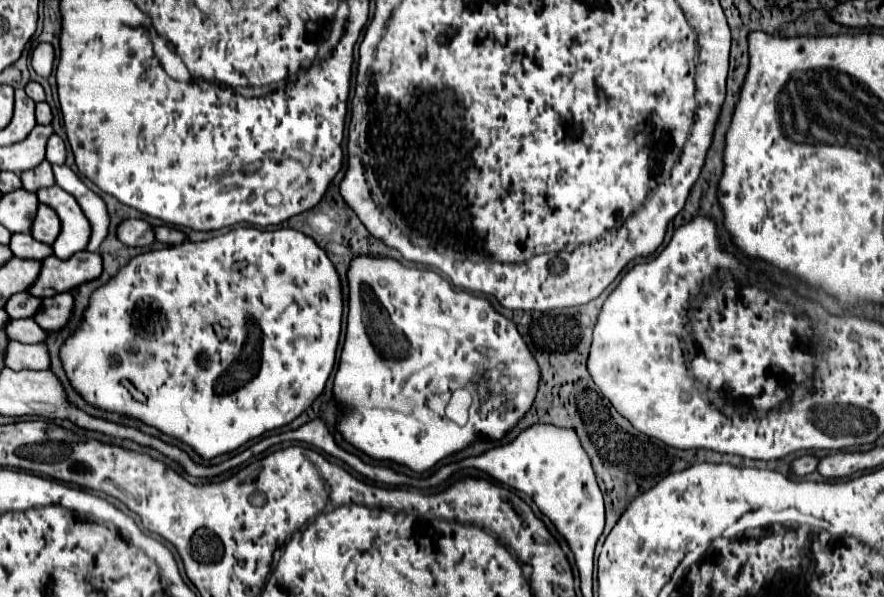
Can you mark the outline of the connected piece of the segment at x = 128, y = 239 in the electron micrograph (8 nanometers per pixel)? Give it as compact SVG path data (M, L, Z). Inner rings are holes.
M143 219L121 221L121 225L117 227L117 237L123 245L129 245L129 247L143 247L143 245L151 245L155 241L151 225Z

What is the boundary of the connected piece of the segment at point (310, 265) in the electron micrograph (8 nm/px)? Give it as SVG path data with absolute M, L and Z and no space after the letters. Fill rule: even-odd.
M239 227L207 241L185 241L181 245L167 246L165 249L147 251L143 255L133 257L125 267L117 271L115 277L111 277L105 285L97 287L91 293L89 305L83 311L83 321L61 345L59 359L63 363L71 387L91 407L103 409L107 413L119 413L149 427L155 427L159 429L159 433L175 437L177 441L191 447L201 459L211 461L219 455L237 451L239 447L243 447L255 437L261 437L267 431L275 431L283 425L289 425L321 395L335 365L335 353L341 335L341 313L343 299L337 271L327 259L325 251L311 237L293 229L259 231L255 227ZM127 385L135 385L135 389L139 389L147 399L135 401Z

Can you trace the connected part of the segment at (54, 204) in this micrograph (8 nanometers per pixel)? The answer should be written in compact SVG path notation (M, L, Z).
M57 185L37 191L37 197L41 203L49 205L61 219L61 233L51 245L55 257L69 259L73 253L83 251L87 245L91 227L87 217L79 209L77 201Z

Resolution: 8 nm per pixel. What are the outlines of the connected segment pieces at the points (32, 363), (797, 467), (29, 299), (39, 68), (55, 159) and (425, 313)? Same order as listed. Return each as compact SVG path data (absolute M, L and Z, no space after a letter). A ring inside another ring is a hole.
M9 341L5 349L5 367L19 371L19 369L49 369L49 353L47 347L37 345L25 345L19 341Z
M809 455L799 457L799 459L795 459L795 461L791 463L791 473L799 475L799 477L805 477L805 475L813 473L815 469L817 469L817 459L815 459L815 457L809 457Z
M23 291L23 293L11 295L3 309L9 313L11 319L23 319L23 317L33 317L35 311L39 309L39 305L41 305L41 299Z
M39 43L31 55L31 67L35 69L37 75L49 77L53 71L53 59L55 59L53 47L49 43Z
M55 133L47 141L47 155L45 155L45 159L49 163L55 163L55 165L63 165L65 163L65 143Z
M357 255L353 257L349 271L347 271L347 281L349 281L349 315L347 315L347 335L345 335L345 345L341 351L341 361L339 361L339 369L337 369L337 377L335 381L343 381L343 383L333 383L333 399L339 407L339 419L335 429L341 433L341 437L353 445L355 449L359 449L361 453L369 455L375 461L395 461L399 465L409 467L415 473L425 473L429 469L433 469L439 461L443 461L445 457L451 457L463 449L467 449L471 443L475 441L483 441L483 439L503 439L509 431L513 431L521 419L531 411L533 401L537 397L539 391L539 381L541 381L541 371L539 371L539 363L535 361L533 353L529 351L527 343L523 341L523 337L519 335L515 323L511 319L507 319L505 315L501 315L489 299L485 297L477 297L469 291L455 291L443 277L439 277L435 271L421 271L421 269L407 269L405 265L401 265L397 259L393 257L375 257L375 255ZM459 387L471 387L473 395L475 395L475 403L473 409L469 413L469 423L465 427L455 425L453 421L449 421L445 417L445 405L451 397L451 393Z

